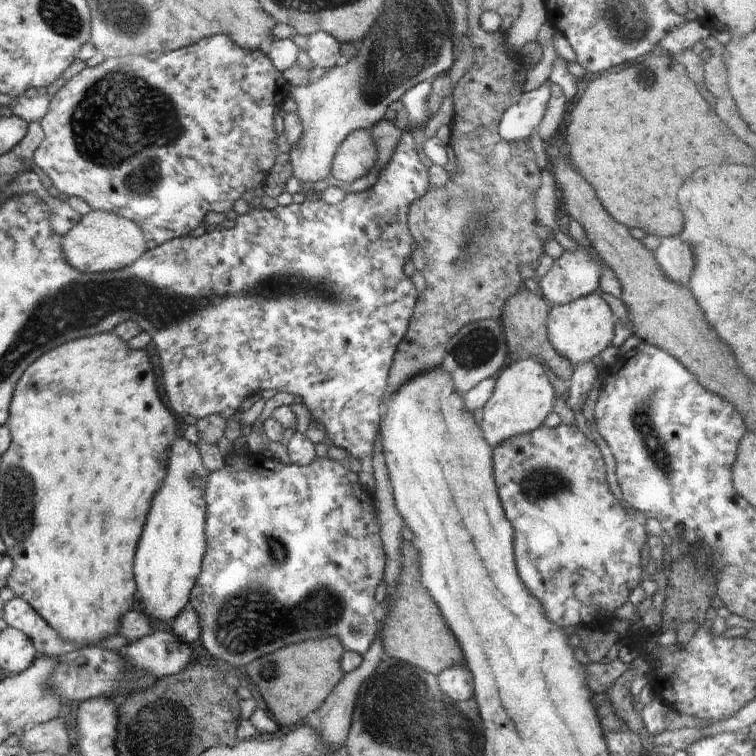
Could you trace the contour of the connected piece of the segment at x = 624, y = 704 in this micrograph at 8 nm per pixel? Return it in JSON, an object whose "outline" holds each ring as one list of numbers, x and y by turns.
{"outline":[[631,664,627,672,617,678,616,682,605,690,605,693,610,698,614,712,625,722,625,726,638,734,644,723,641,715,634,709,633,697,630,693,632,680,634,680,634,673,632,672,634,668,630,666]]}

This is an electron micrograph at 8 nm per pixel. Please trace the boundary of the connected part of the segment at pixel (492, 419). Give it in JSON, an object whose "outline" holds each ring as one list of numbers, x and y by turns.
{"outline":[[535,359,508,362,498,373,492,396,482,410,479,424,484,440,493,448,509,438,531,433,553,411,556,395,543,366]]}

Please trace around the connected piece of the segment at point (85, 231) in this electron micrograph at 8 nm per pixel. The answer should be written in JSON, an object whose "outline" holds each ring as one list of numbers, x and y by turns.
{"outline":[[91,210,63,236,65,259,83,273,105,273,123,269,147,252,143,230,127,218,103,210]]}

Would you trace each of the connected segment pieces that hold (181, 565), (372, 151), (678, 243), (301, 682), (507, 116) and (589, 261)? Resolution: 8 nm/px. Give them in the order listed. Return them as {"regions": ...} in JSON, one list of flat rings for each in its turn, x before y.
{"regions":[[[184,436,177,437,173,442,168,459,168,476,152,502,134,558,134,578,136,578,137,598,142,606,142,612,154,620,168,624,172,624,175,616,179,615,189,603,191,590,196,584,203,564,203,556,207,551,205,486,210,472,201,459,200,448,202,446,188,442]],[[356,129,344,138,331,164,331,181,349,182,368,174,376,164,377,144,369,129]],[[662,238,654,253,660,268,670,281,688,286,694,270,694,260,690,248,680,238]],[[330,636,302,641,294,646,286,646,284,650,288,652,284,652,282,656,276,656,278,652,262,656,260,660,247,664,245,669,279,725,298,725,320,708,331,690,344,676,341,669,342,646,336,638]],[[548,79,538,89,523,92,510,108,507,108,498,125,499,135,510,142,529,140,532,130,542,120,547,102,551,97,551,84]],[[578,244,576,252,564,251,562,256,554,261,548,273,540,278,542,282,540,282,537,291,548,300,550,306,567,305,596,292,604,269,606,269,604,262,596,261,594,257,590,257,586,250]]]}

